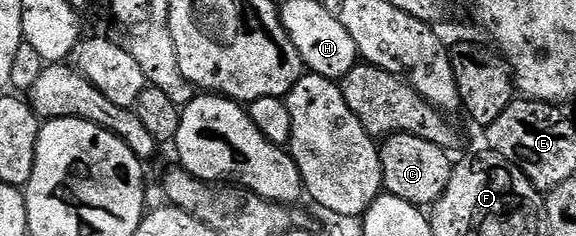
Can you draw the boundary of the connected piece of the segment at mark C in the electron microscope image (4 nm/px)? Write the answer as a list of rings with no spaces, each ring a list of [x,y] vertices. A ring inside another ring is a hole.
[[[394,132],[392,136],[384,137],[380,154],[384,191],[388,195],[418,206],[432,206],[448,192],[455,164],[449,161],[450,153],[438,144],[427,142],[415,134]]]

